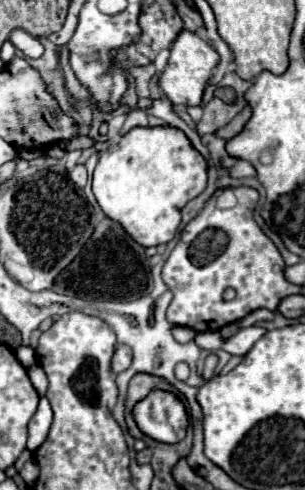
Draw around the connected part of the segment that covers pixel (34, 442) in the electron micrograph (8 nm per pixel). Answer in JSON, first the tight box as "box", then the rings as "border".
{"box":[27,398,53,454],"border":[[[41,398],[41,400],[39,400],[39,408],[37,408],[37,412],[33,414],[33,418],[31,418],[31,422],[29,422],[27,450],[29,450],[31,454],[33,454],[33,452],[47,440],[51,422],[53,422],[53,410],[51,410],[51,404],[49,404],[47,398]]]}

